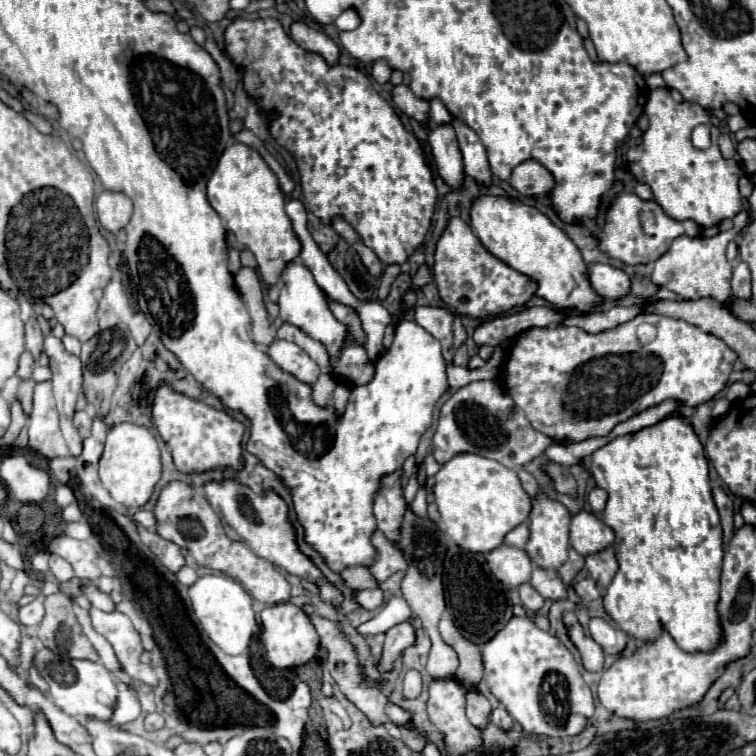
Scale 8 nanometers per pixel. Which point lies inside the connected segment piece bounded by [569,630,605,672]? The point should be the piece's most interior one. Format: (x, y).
(592, 657)

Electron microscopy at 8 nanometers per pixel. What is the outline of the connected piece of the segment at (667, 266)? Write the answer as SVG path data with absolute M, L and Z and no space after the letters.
M741 210L735 216L735 226L727 232L719 232L717 236L705 238L705 236L679 236L671 244L671 248L655 262L651 280L657 286L665 286L671 292L679 294L685 300L699 300L703 296L711 296L717 302L725 302L731 296L731 264L725 258L725 248L727 244L747 226L749 222L749 212Z

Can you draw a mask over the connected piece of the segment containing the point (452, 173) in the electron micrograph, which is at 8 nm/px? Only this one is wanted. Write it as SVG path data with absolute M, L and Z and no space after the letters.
M451 124L433 126L429 132L429 144L433 150L433 158L437 164L439 176L455 190L463 186L465 168L463 168L463 156L459 152L459 144L455 140L455 132Z

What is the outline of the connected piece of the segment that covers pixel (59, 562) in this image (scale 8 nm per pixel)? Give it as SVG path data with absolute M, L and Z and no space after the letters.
M51 554L49 558L49 568L51 568L51 574L59 580L59 582L69 582L73 578L73 568L67 560L63 560L61 556L55 556Z

